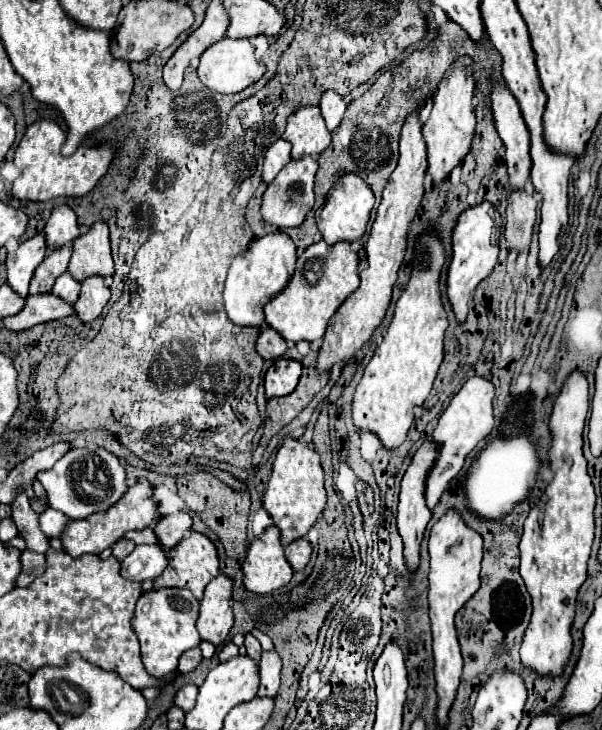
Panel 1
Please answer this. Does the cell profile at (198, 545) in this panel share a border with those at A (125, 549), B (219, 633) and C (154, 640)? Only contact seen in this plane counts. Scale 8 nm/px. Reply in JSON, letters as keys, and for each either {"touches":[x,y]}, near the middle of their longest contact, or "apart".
{"A":"apart","B":{"touches":[206,585]},"C":{"touches":[178,588]}}

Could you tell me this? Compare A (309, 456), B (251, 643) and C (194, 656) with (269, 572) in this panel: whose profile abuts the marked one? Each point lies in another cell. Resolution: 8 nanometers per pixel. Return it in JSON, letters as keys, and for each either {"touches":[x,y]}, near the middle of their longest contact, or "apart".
{"A":{"touches":[279,535]},"B":"apart","C":"apart"}

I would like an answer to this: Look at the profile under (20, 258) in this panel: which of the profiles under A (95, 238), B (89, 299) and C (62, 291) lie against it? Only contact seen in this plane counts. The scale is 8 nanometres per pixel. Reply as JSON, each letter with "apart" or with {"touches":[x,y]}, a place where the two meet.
{"A":"apart","B":"apart","C":"apart"}

